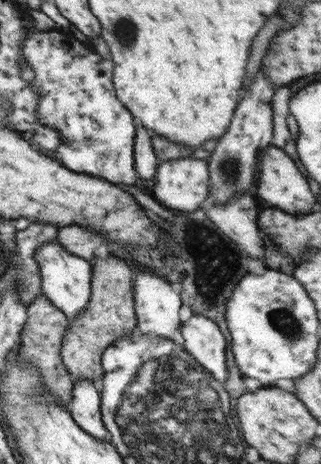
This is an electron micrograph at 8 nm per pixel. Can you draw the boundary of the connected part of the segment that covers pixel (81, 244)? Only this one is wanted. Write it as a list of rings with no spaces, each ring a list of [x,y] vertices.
[[[69,225],[58,230],[56,238],[65,250],[71,254],[79,255],[81,258],[91,261],[94,258],[93,252],[106,242],[104,236],[93,229],[81,225]]]

